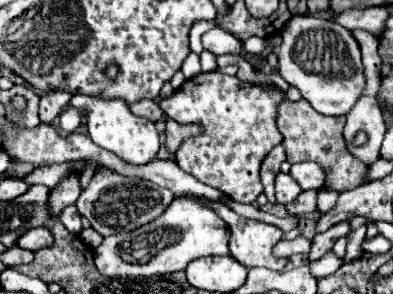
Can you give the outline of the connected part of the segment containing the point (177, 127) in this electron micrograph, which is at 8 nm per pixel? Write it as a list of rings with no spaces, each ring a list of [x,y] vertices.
[[[166,120],[166,150],[168,154],[176,154],[176,150],[180,148],[180,144],[188,138],[194,138],[194,136],[200,136],[204,134],[204,128],[200,124],[180,124],[176,120]]]

